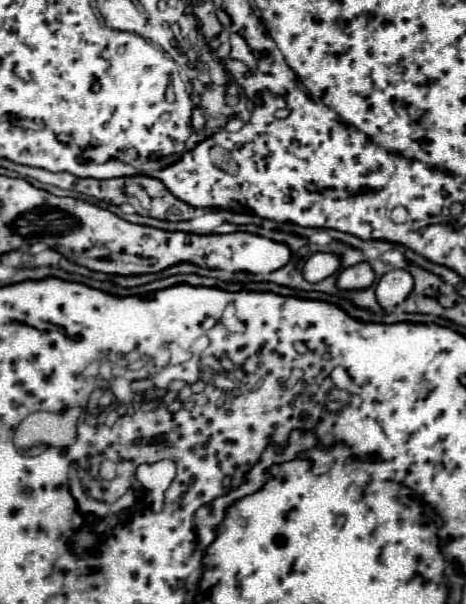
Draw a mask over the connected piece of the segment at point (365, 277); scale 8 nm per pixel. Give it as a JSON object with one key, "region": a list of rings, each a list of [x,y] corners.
{"region":[[[359,262],[351,268],[345,268],[339,272],[337,284],[343,290],[361,290],[361,288],[369,288],[375,282],[375,272],[367,262]]]}

